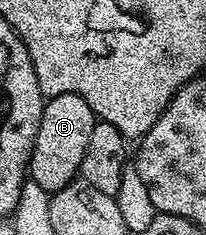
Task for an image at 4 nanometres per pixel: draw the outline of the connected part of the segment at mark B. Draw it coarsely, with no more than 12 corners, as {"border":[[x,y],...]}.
{"border":[[77,93],[43,104],[30,182],[76,182],[96,122]]}

